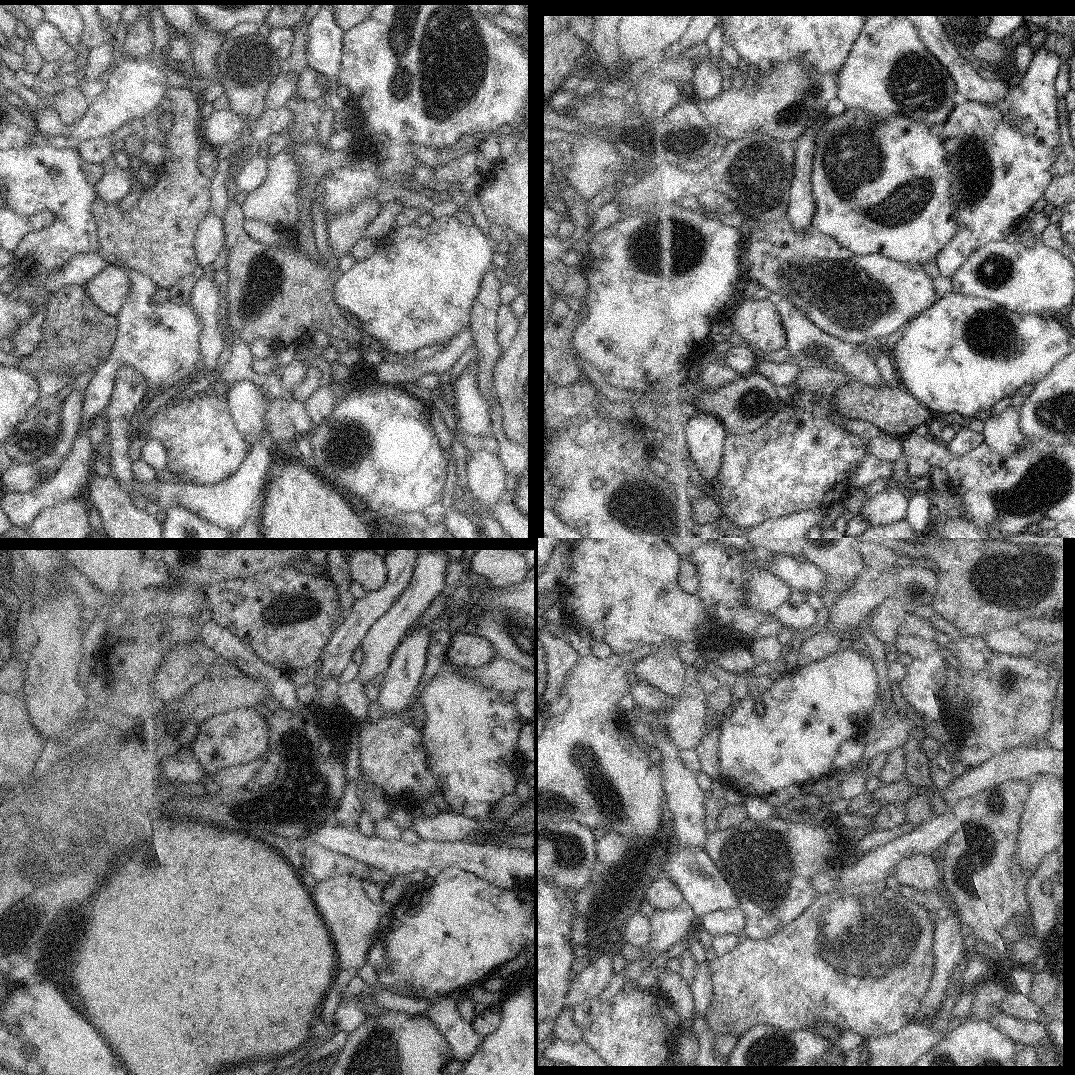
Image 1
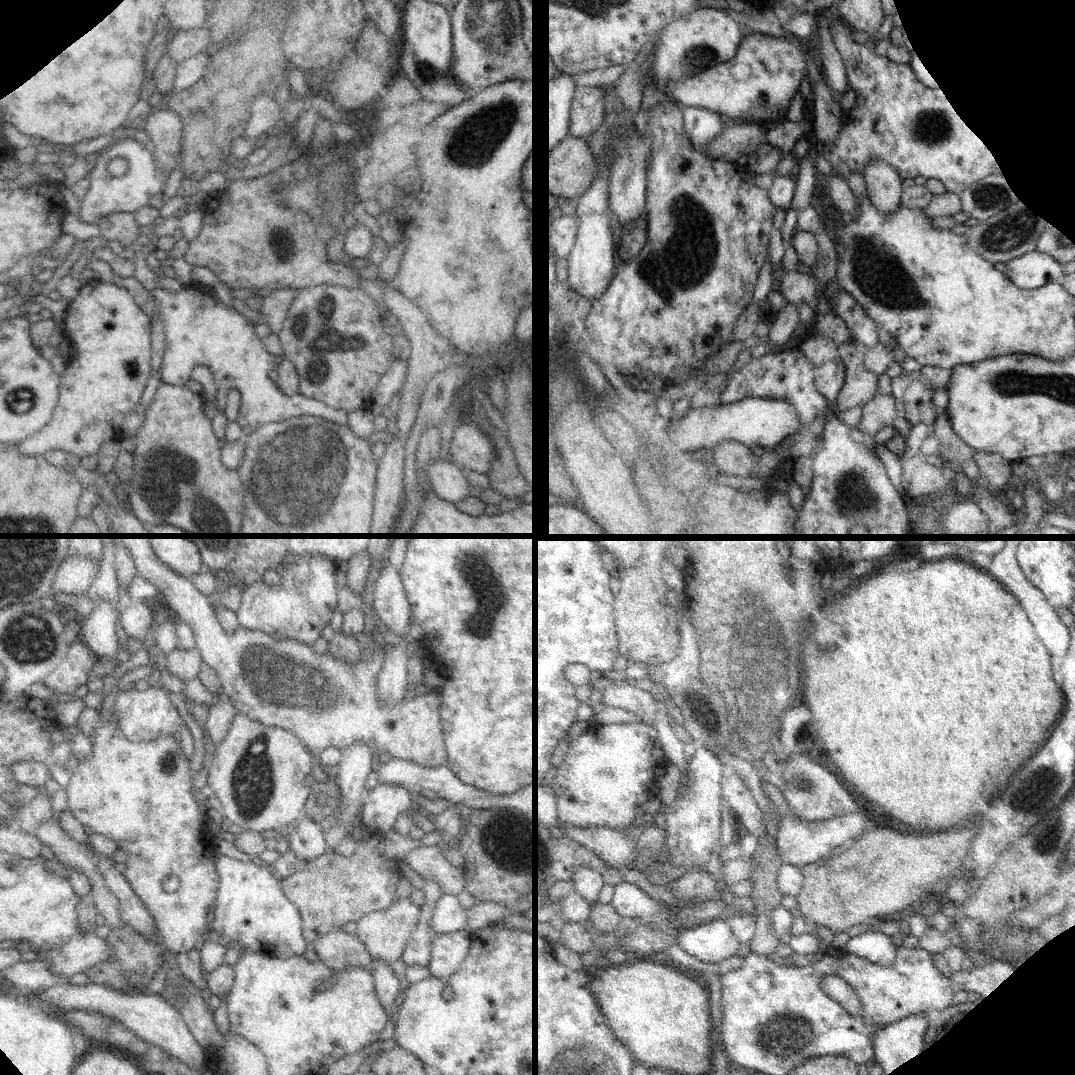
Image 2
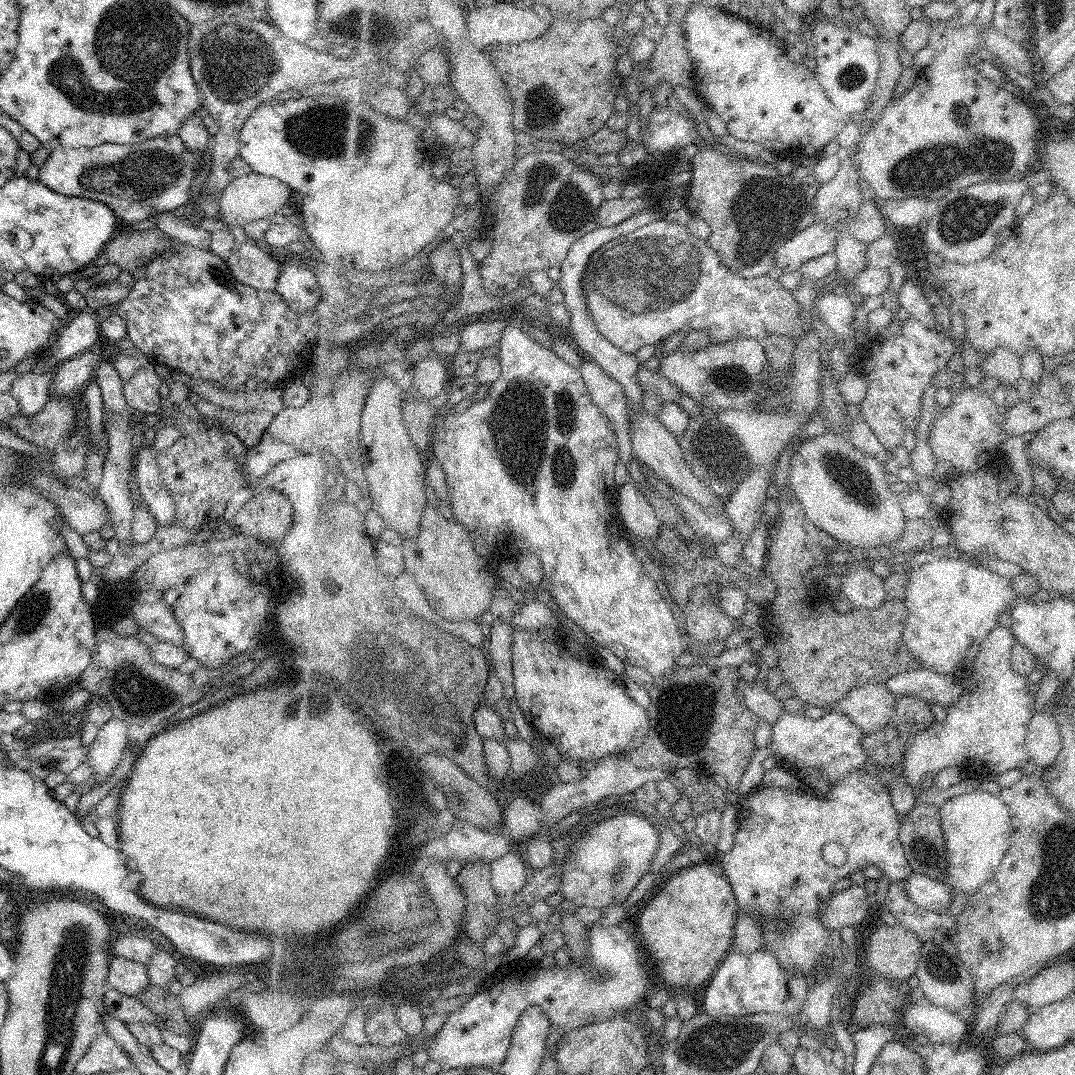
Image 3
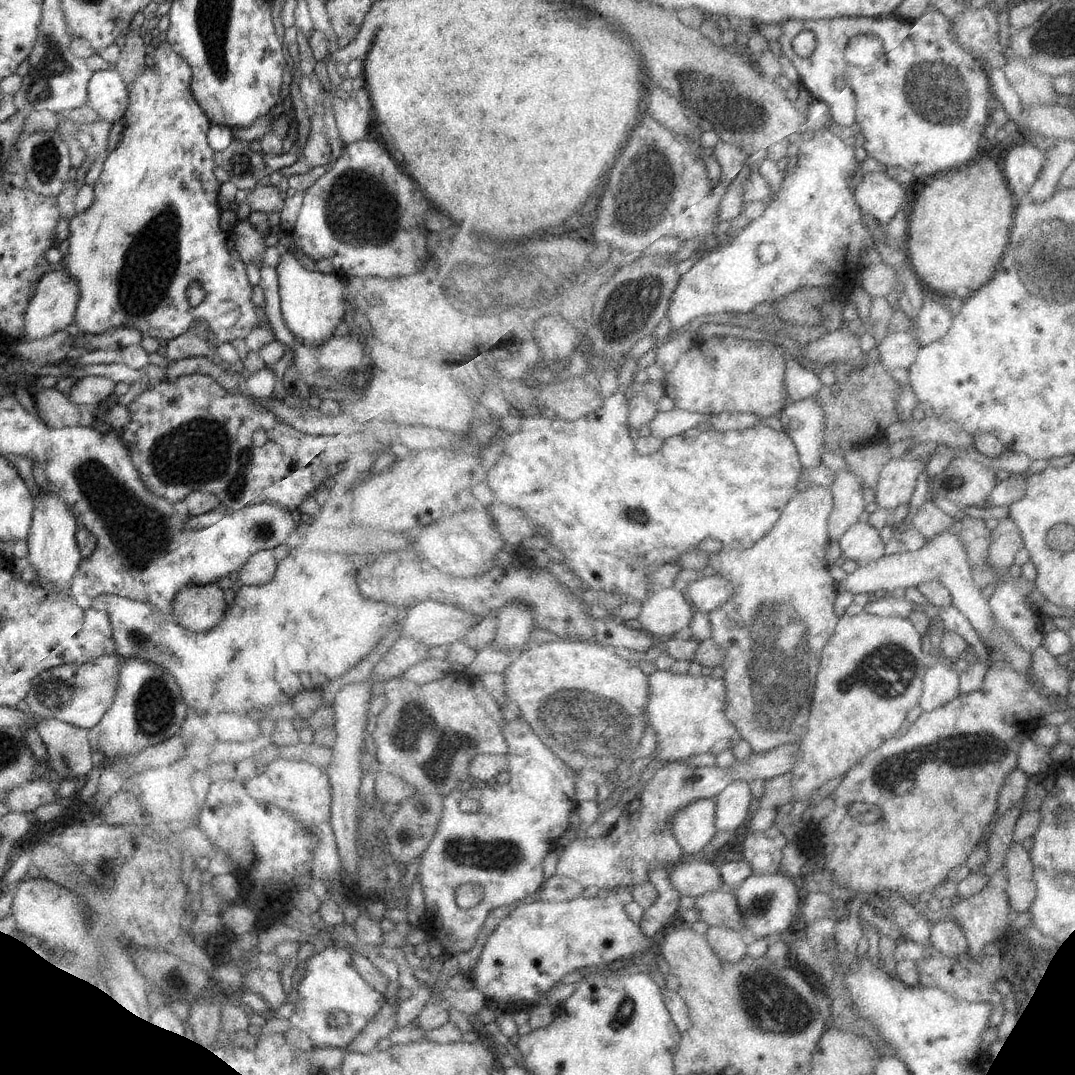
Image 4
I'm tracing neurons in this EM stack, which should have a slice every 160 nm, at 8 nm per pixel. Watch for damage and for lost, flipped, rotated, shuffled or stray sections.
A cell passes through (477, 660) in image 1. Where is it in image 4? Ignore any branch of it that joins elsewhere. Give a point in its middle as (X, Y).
(107, 94)

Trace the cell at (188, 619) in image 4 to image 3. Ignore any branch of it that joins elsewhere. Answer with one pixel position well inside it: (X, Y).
(252, 198)

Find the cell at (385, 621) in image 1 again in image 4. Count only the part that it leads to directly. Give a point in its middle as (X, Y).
(51, 306)

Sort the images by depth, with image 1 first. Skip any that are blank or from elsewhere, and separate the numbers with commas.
1, 3, 2, 4

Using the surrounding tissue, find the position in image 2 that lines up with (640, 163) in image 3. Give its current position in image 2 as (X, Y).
(234, 352)

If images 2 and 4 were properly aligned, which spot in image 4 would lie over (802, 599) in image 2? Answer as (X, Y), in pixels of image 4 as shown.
(458, 239)

